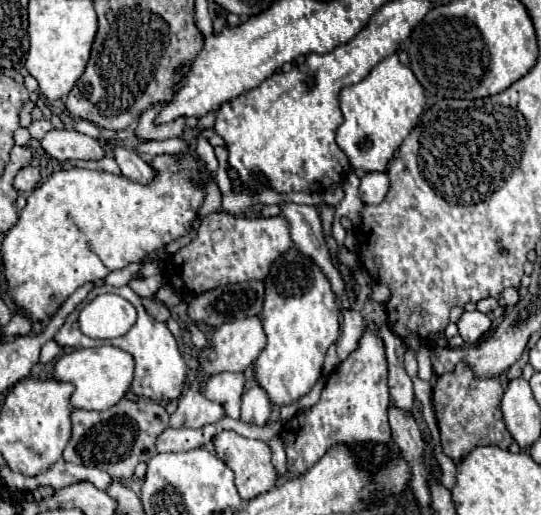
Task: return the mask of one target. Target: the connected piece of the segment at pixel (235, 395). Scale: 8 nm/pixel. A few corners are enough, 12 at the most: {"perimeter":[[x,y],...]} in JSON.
{"perimeter":[[243,374],[211,376],[203,394],[239,418]]}

